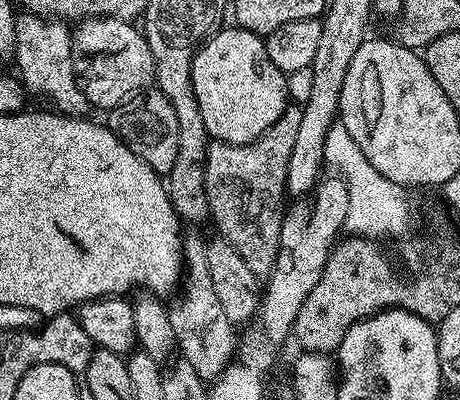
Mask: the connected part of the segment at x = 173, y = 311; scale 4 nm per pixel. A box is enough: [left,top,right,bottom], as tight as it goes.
[167,236,237,382]

